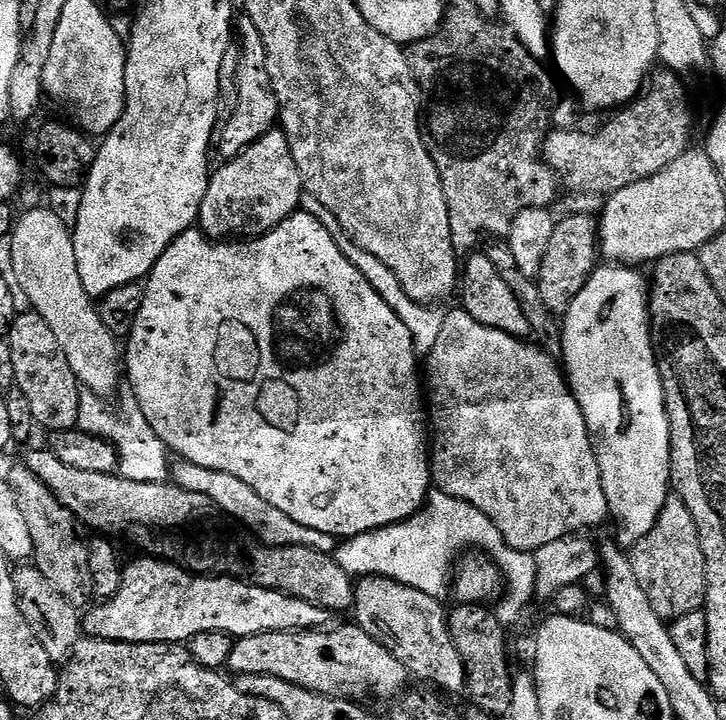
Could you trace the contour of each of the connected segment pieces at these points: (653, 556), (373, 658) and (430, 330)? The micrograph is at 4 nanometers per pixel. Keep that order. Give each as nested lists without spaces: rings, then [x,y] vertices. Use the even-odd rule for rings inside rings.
[[[669,495],[668,501],[665,502],[658,514],[658,522],[654,522],[654,530],[650,530],[650,534],[646,534],[646,538],[631,545],[630,555],[634,566],[634,575],[638,577],[639,585],[646,592],[650,606],[659,616],[677,618],[705,607],[708,575],[704,569],[702,542],[698,534],[698,526],[694,522],[694,514],[690,514],[690,510],[686,510],[686,502],[682,502],[679,496]]]
[[[338,624],[239,637],[230,650],[227,671],[236,676],[277,676],[311,692],[321,692],[324,696],[360,698],[356,696],[369,692],[388,702],[401,695],[409,687],[410,681],[404,663],[394,658],[386,646],[370,638],[370,634],[366,634],[366,630],[362,630],[359,624]]]
[[[305,195],[302,200],[303,211],[309,212],[314,218],[318,218],[318,222],[322,222],[326,226],[326,230],[332,232],[334,242],[342,250],[342,254],[346,254],[346,258],[356,267],[361,274],[370,282],[370,286],[374,286],[374,290],[381,298],[392,307],[398,314],[398,318],[402,318],[402,322],[406,326],[406,330],[410,330],[412,341],[417,350],[427,350],[434,346],[434,342],[438,342],[438,334],[442,334],[442,326],[444,325],[445,313],[439,312],[439,307],[420,304],[416,300],[412,300],[406,294],[406,290],[400,284],[400,280],[394,274],[394,270],[390,270],[390,266],[386,266],[374,254],[370,254],[366,250],[359,248],[352,241],[352,235],[338,222],[338,218],[330,210],[326,210],[326,206],[322,206],[322,202],[318,202],[318,198]]]

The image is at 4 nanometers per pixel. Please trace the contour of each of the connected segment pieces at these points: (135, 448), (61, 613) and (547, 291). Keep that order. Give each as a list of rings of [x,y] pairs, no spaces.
[[[81,391],[78,406],[78,427],[84,432],[106,438],[116,448],[120,459],[119,475],[130,478],[130,482],[165,483],[170,476],[170,449],[158,438],[154,426],[142,414],[139,406],[115,408],[107,399],[96,392]]]
[[[24,562],[13,567],[12,577],[14,578],[14,594],[18,598],[18,606],[22,610],[22,618],[34,630],[34,638],[42,642],[42,650],[50,654],[54,662],[67,661],[71,656],[74,646],[82,638],[82,612],[75,604],[71,604],[54,586],[50,583],[50,578],[38,570],[35,563]]]
[[[572,212],[569,216],[560,216],[554,226],[554,235],[542,258],[542,266],[534,277],[546,309],[553,315],[563,318],[570,310],[574,298],[582,294],[582,286],[592,277],[598,267],[600,250],[600,225],[595,215],[588,212]]]

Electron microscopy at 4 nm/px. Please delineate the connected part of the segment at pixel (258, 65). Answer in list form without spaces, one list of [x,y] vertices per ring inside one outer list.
[[[247,14],[238,20],[238,48],[240,44],[240,61],[236,64],[236,92],[233,118],[225,126],[225,133],[218,145],[218,152],[224,160],[233,160],[242,150],[246,150],[258,138],[277,127],[280,119],[280,103],[274,94],[274,86],[270,82],[270,70],[266,66],[266,46],[262,42],[262,34],[258,34],[258,26]]]

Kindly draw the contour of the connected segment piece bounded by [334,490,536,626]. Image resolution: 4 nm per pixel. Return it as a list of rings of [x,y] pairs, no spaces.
[[[439,490],[429,491],[424,507],[408,520],[378,530],[370,530],[366,534],[347,537],[337,547],[334,555],[338,566],[342,566],[342,570],[346,570],[346,574],[353,578],[385,576],[406,586],[414,586],[414,590],[422,590],[422,594],[444,598],[444,595],[449,595],[450,592],[450,577],[454,572],[454,561],[469,550],[479,550],[500,568],[506,587],[499,597],[500,605],[495,605],[494,611],[501,624],[511,626],[518,623],[536,596],[536,557],[533,553],[523,552],[510,546],[506,538],[502,538],[502,530],[498,530],[498,526],[494,526],[494,522],[490,522],[490,518],[486,518],[486,514],[478,510],[478,506],[470,506],[470,502],[462,502],[462,498],[454,498]]]

